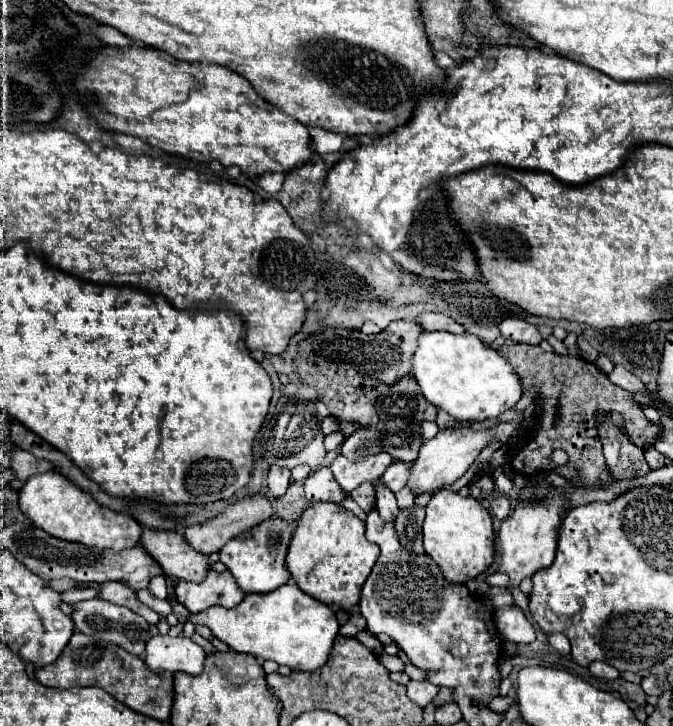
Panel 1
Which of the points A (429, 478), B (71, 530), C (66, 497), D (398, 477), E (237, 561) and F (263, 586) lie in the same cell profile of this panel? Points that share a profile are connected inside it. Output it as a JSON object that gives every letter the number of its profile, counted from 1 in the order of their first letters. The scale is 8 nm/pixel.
{"A":1,"B":2,"C":2,"D":3,"E":4,"F":4}

